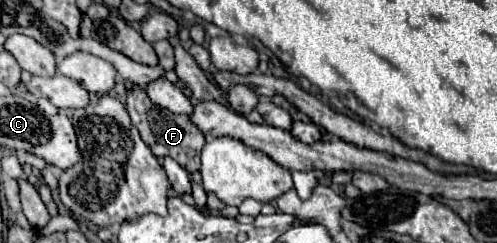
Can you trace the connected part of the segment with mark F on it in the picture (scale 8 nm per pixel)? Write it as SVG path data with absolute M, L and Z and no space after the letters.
M135 85L131 91L127 91L125 107L131 117L131 123L139 129L141 139L149 145L149 149L153 151L155 157L159 157L159 159L171 157L189 173L199 171L199 167L201 167L199 155L205 145L205 135L199 131L199 127L195 127L195 123L191 123L189 115L175 115L175 113L151 103L147 89L139 87L139 85Z

